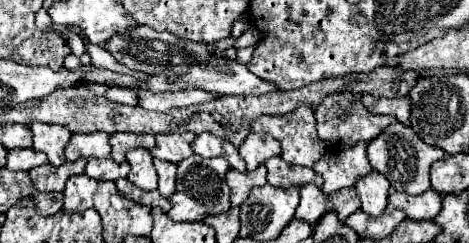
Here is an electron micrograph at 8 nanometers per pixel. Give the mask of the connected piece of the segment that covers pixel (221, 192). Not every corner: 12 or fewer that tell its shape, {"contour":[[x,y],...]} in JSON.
{"contour":[[223,158],[177,164],[167,212],[175,222],[225,214]]}

